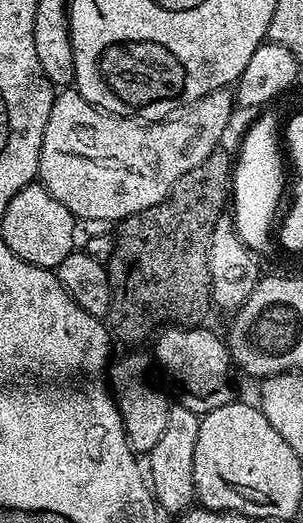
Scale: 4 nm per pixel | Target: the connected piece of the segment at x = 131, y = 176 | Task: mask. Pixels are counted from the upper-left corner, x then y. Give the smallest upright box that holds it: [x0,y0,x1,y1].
[38,88,237,222]

